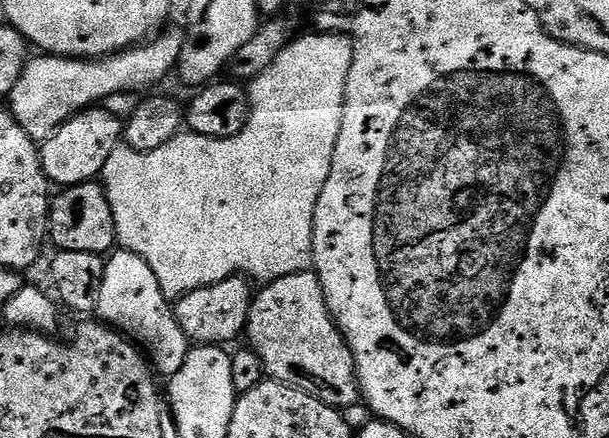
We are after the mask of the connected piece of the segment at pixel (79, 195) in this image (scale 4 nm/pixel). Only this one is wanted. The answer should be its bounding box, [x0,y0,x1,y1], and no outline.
[48,181,116,256]

